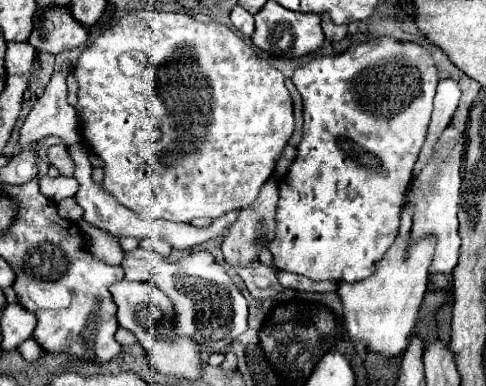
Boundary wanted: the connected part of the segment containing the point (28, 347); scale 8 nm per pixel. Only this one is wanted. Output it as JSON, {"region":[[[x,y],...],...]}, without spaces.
{"region":[[[28,338],[24,344],[20,344],[18,352],[22,354],[22,358],[26,362],[36,362],[40,358],[40,354],[42,354],[42,348],[38,346],[38,342],[34,338]]]}

